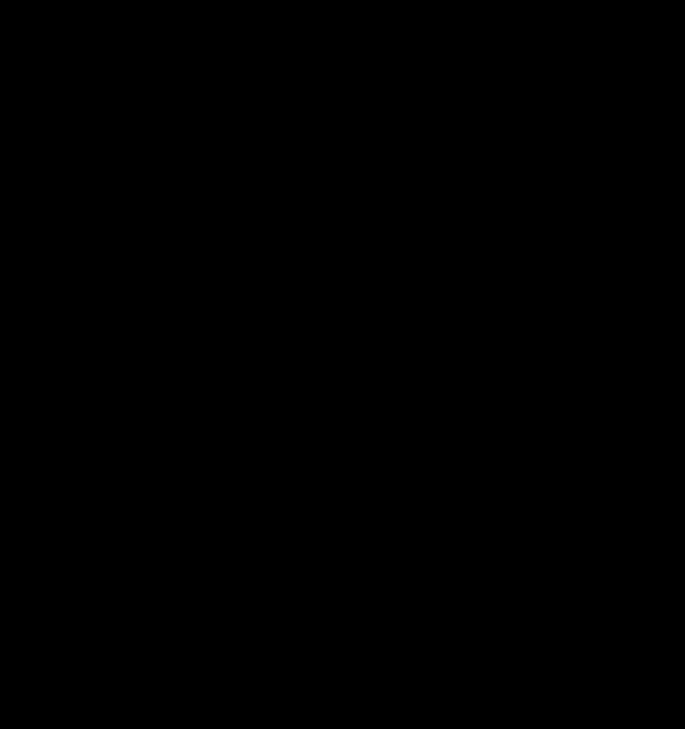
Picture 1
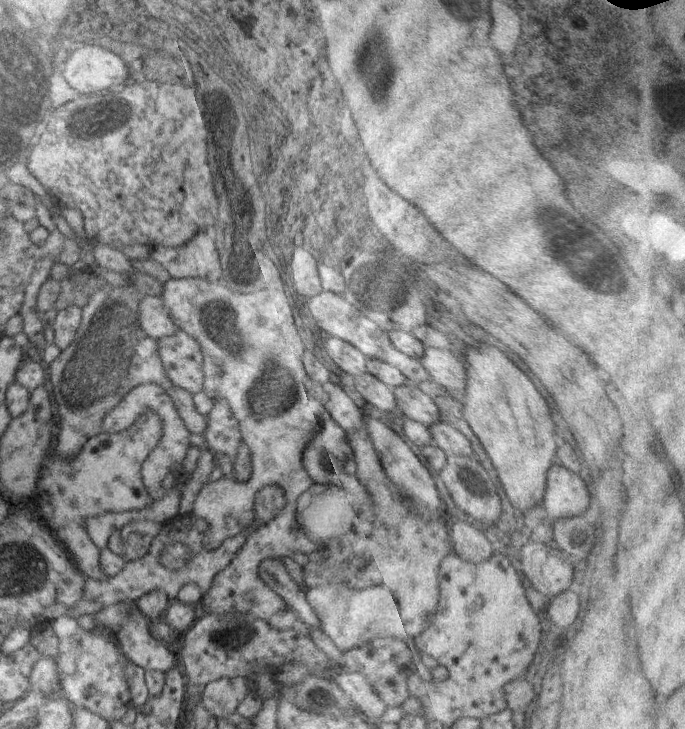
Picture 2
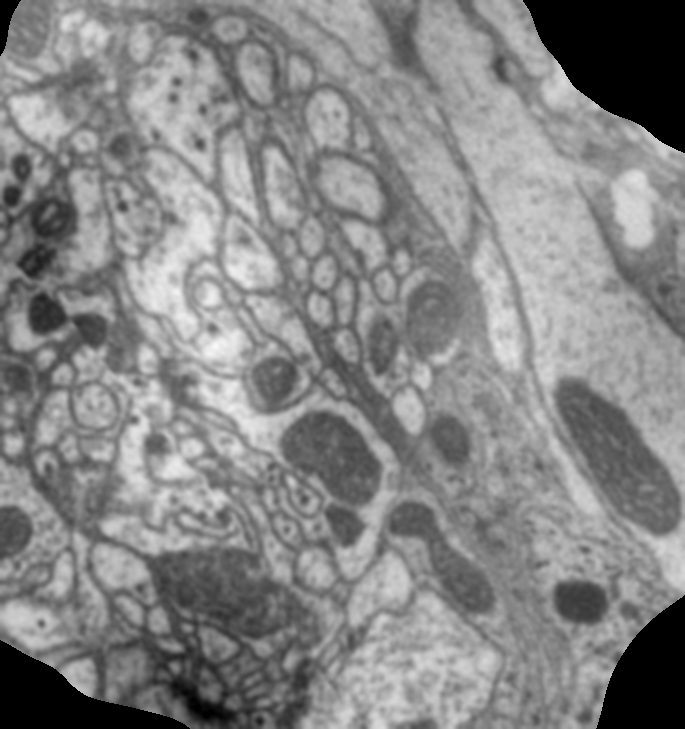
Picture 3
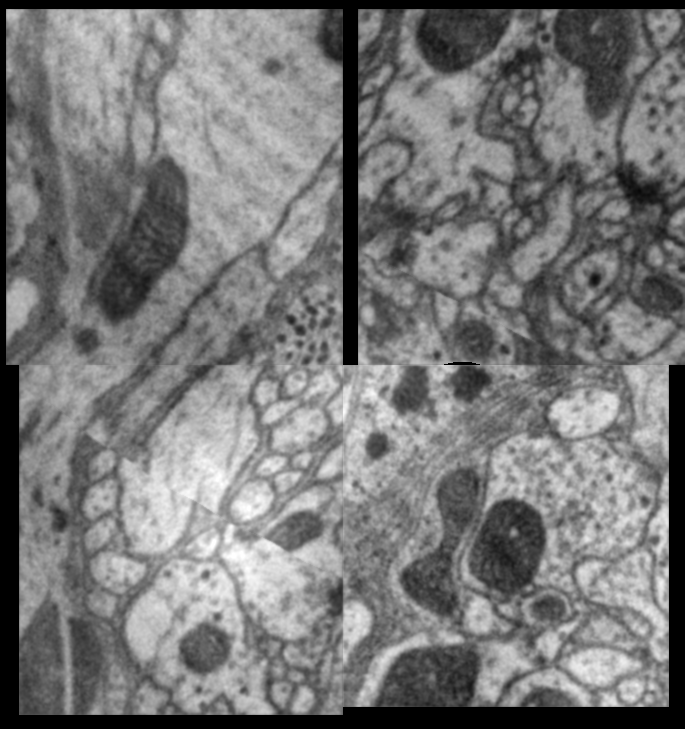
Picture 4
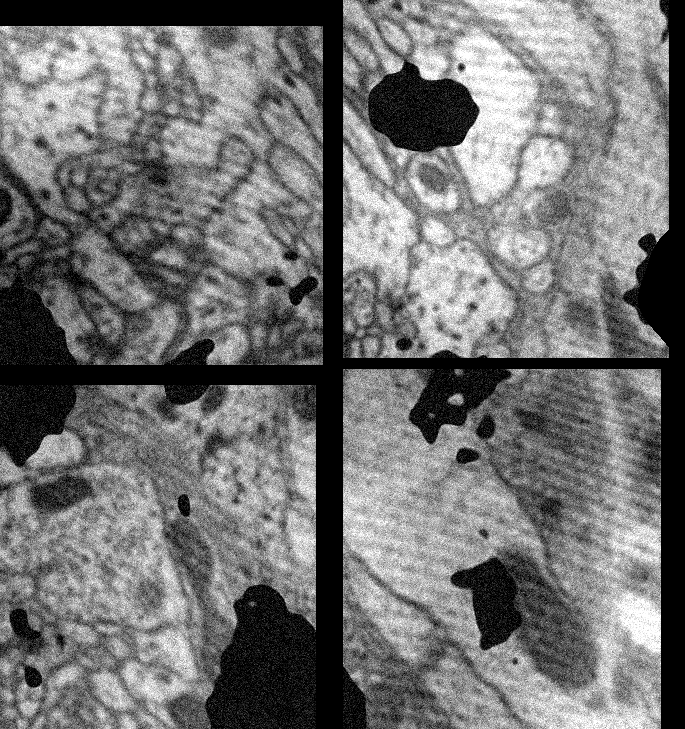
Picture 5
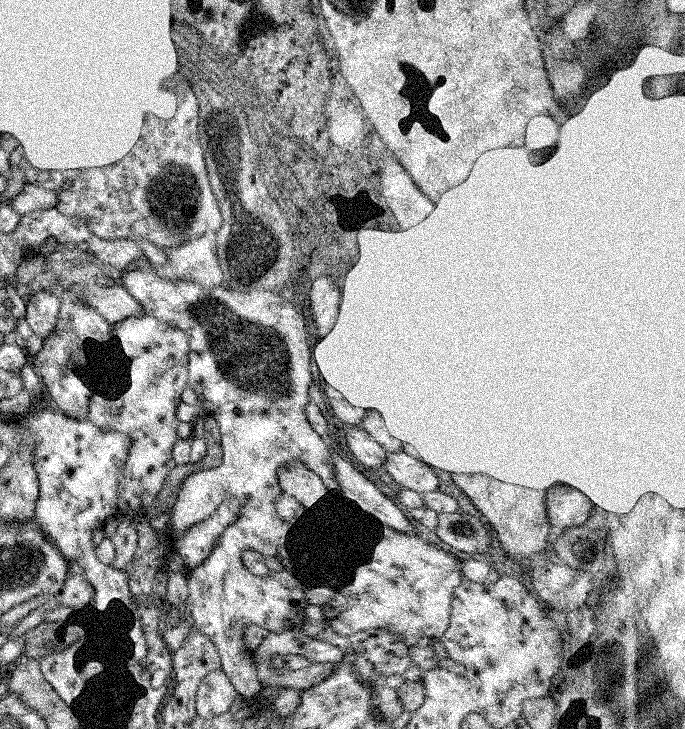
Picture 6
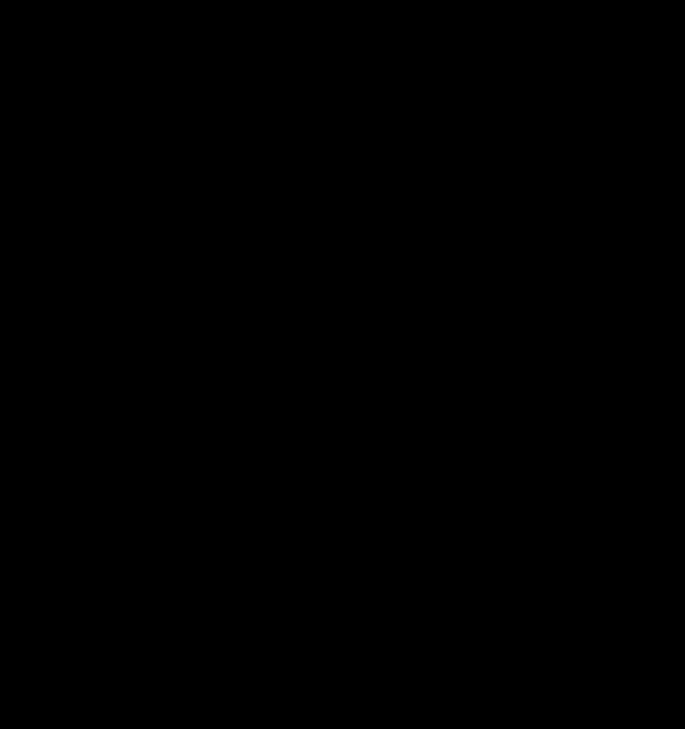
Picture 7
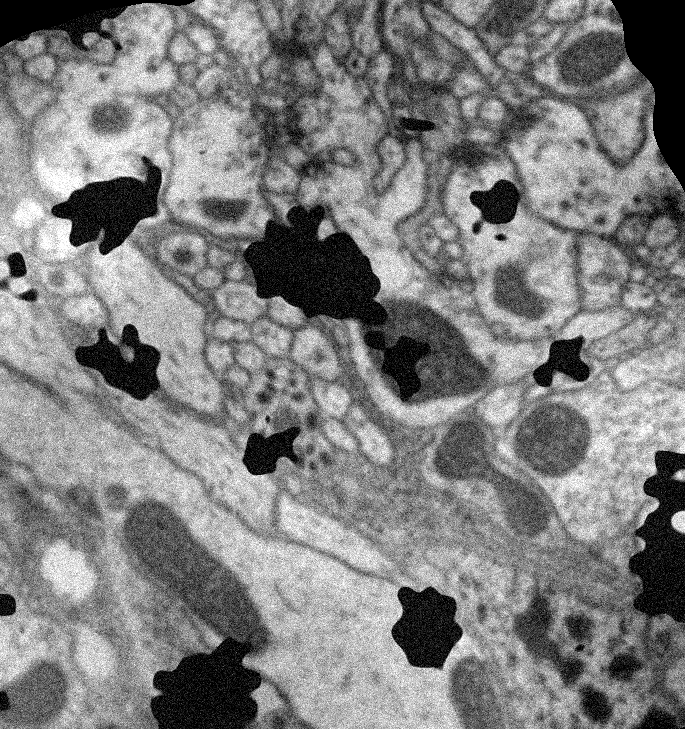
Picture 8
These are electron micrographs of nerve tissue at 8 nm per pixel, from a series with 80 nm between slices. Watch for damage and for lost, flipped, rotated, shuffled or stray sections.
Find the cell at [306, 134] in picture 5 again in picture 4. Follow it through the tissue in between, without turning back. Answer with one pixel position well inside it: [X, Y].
[381, 165]

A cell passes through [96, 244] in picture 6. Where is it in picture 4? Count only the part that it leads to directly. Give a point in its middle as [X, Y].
[545, 608]

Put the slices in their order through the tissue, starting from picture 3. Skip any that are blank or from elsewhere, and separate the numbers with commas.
3, 2, 5, 6, 8, 4

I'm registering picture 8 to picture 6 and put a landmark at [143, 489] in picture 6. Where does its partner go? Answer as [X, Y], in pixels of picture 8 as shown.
[473, 183]

